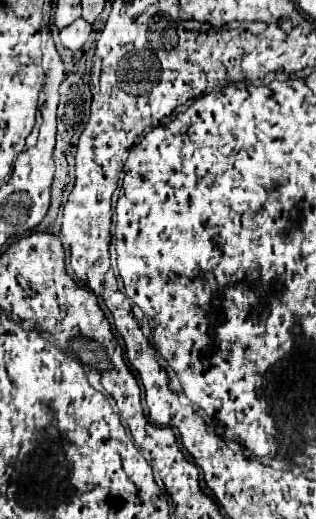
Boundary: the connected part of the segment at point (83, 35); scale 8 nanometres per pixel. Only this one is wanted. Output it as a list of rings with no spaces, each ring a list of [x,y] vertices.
[[[77,18],[71,26],[61,28],[59,32],[61,44],[69,50],[79,50],[87,42],[91,30],[93,30],[93,24],[89,24],[85,18]]]

